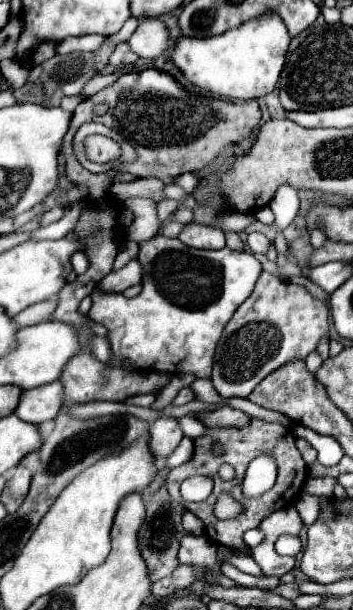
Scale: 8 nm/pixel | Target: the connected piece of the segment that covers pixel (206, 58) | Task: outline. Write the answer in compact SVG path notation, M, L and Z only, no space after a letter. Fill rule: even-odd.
M261 16L259 20L249 20L247 24L241 24L223 36L211 36L209 40L189 40L183 36L175 46L171 60L191 84L211 90L225 100L251 100L273 92L285 64L289 42L289 32L279 16Z

